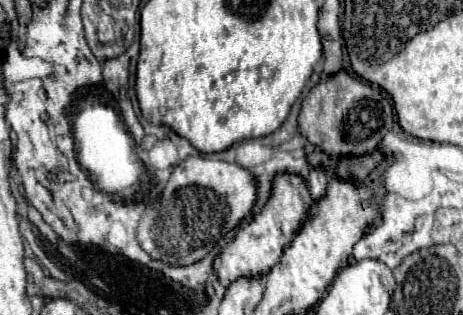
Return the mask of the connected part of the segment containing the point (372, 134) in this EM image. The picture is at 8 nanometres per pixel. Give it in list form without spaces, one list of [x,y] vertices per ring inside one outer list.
[[[340,70],[324,82],[318,82],[302,102],[298,116],[300,136],[328,156],[364,156],[372,154],[386,132],[392,130],[392,104],[388,96],[360,78]]]

